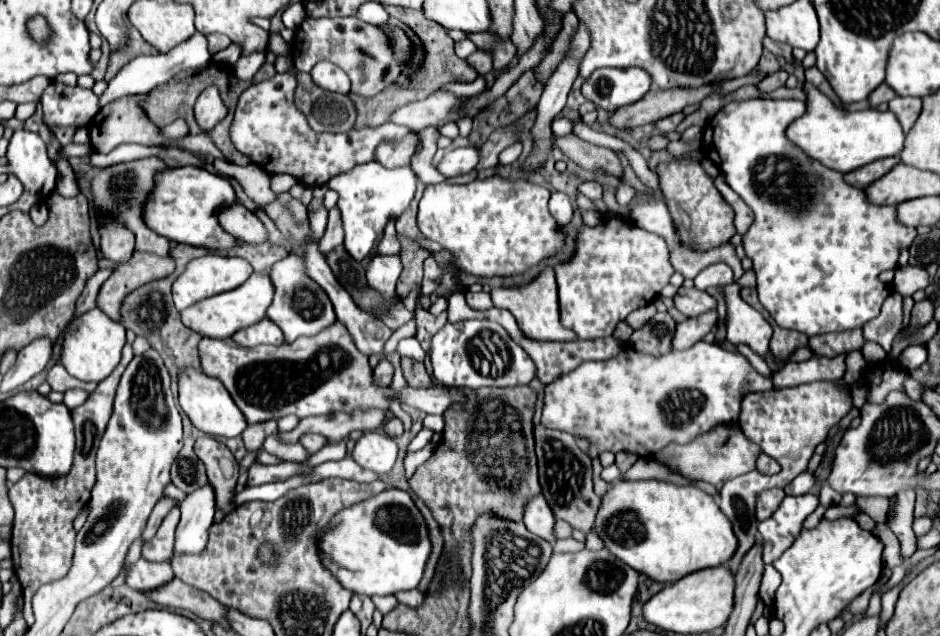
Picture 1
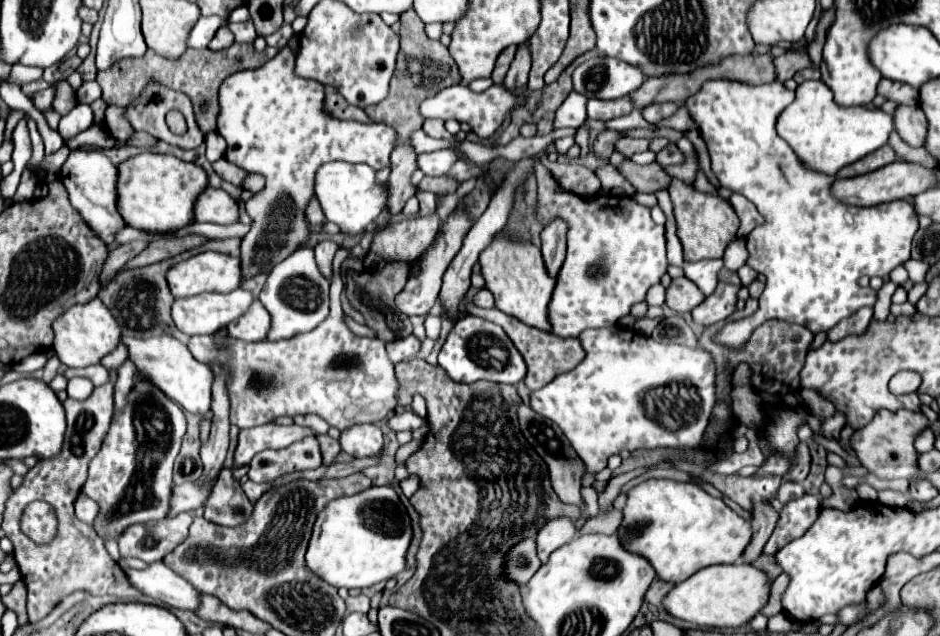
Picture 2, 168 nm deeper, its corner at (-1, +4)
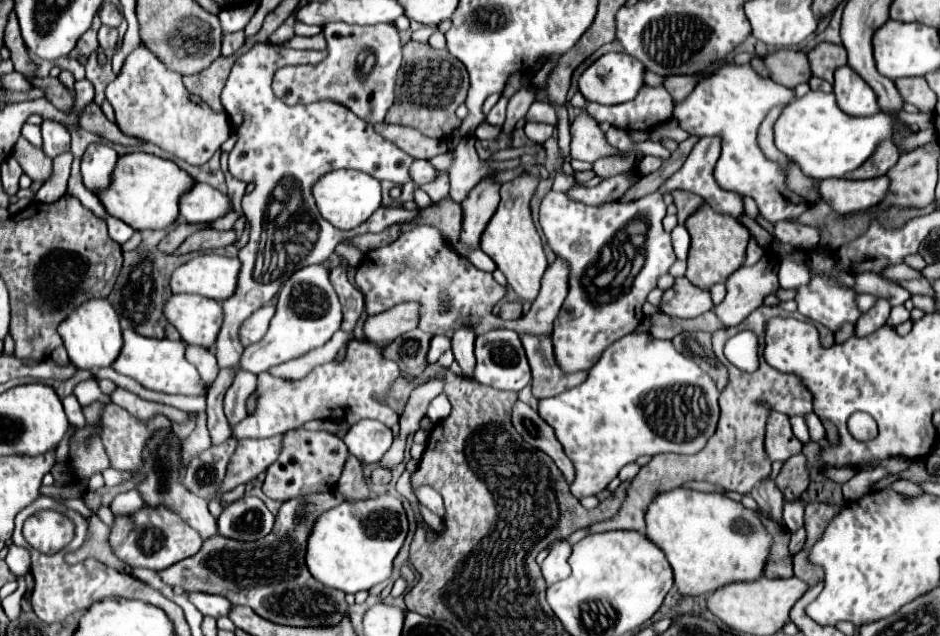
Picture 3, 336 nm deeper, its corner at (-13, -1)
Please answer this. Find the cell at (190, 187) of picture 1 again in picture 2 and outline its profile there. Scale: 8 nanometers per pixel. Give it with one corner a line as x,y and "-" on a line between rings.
143,152
131,156
119,164
117,172
119,214
137,230
173,230
187,226
193,220
197,196
207,188
207,174
203,168
165,154

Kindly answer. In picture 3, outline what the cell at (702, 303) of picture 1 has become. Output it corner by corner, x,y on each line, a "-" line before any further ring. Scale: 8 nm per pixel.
687,277
675,279
675,285
665,291
659,307
659,311
679,319
693,319
711,309
713,301
709,291
695,287

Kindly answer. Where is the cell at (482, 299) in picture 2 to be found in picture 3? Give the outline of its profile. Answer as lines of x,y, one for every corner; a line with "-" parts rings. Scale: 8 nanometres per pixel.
503,303
499,309
501,319
519,319
521,317
521,303

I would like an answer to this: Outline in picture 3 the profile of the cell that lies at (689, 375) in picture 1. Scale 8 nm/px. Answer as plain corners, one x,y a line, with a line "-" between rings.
629,333
627,337
621,337
619,341
615,341
613,345
609,345
603,355
599,357
599,361
589,369
589,377
573,387
573,389
567,389
551,399
541,399
539,401
539,415
555,429
555,435
559,437
559,441
563,443
563,449
567,453
567,457
571,457
573,465
575,465
575,481
571,485
571,493
577,497
577,499
583,499
583,497
589,497
589,495
597,495
599,491
603,491
609,481
613,481
621,467
625,467
627,463
633,463
637,457
641,455
657,455
657,453
685,453
685,455
691,455
691,453
697,453
699,449
705,447
705,443
709,441
709,437
715,433
717,429
717,421
719,421
719,405
717,405
717,399
719,399
719,389
715,385
715,381
689,357
681,355
679,351
675,351
675,347
671,345
671,341
661,341
661,339
655,339
651,337
651,333

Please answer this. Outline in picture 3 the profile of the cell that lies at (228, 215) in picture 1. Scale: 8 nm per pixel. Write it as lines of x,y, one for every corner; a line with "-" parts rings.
197,183
191,193
185,193
179,209
181,219
187,223
209,223
235,211
231,197
207,183

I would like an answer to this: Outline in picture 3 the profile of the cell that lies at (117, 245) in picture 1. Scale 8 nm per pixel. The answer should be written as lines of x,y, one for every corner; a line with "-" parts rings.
105,143
89,145
85,155
81,157
83,185
95,195
103,193
111,185
111,175
117,165
117,159
119,155
109,145

